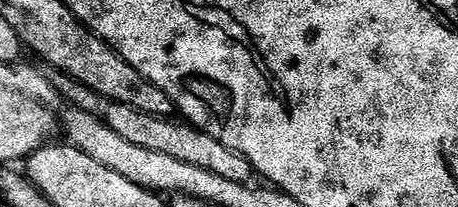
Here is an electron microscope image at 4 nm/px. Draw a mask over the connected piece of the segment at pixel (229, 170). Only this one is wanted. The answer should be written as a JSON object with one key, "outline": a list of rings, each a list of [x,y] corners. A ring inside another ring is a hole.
{"outline":[[[47,68],[46,75],[52,86],[59,91],[60,97],[73,108],[79,108],[85,114],[93,114],[98,120],[103,120],[125,142],[133,142],[133,146],[141,146],[141,150],[157,150],[157,154],[169,154],[169,158],[177,158],[177,162],[185,162],[189,166],[201,166],[201,170],[209,170],[213,174],[221,174],[221,178],[229,178],[229,182],[251,184],[253,169],[251,163],[241,154],[229,150],[217,138],[205,134],[201,129],[182,119],[171,119],[165,116],[145,114],[141,110],[133,110],[133,106],[125,106],[121,102],[111,102],[101,94],[89,90],[81,82],[58,72],[55,68]]]}

